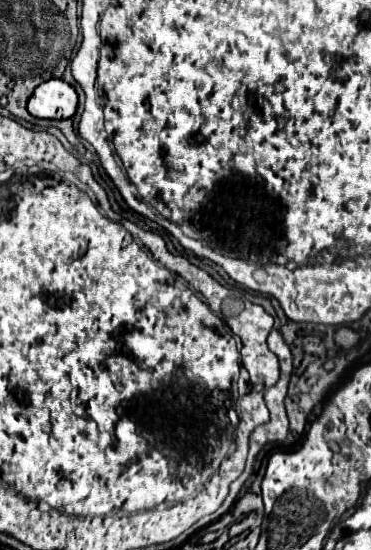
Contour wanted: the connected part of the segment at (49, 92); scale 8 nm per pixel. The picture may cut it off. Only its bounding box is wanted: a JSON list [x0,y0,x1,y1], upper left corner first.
[27,79,77,119]

